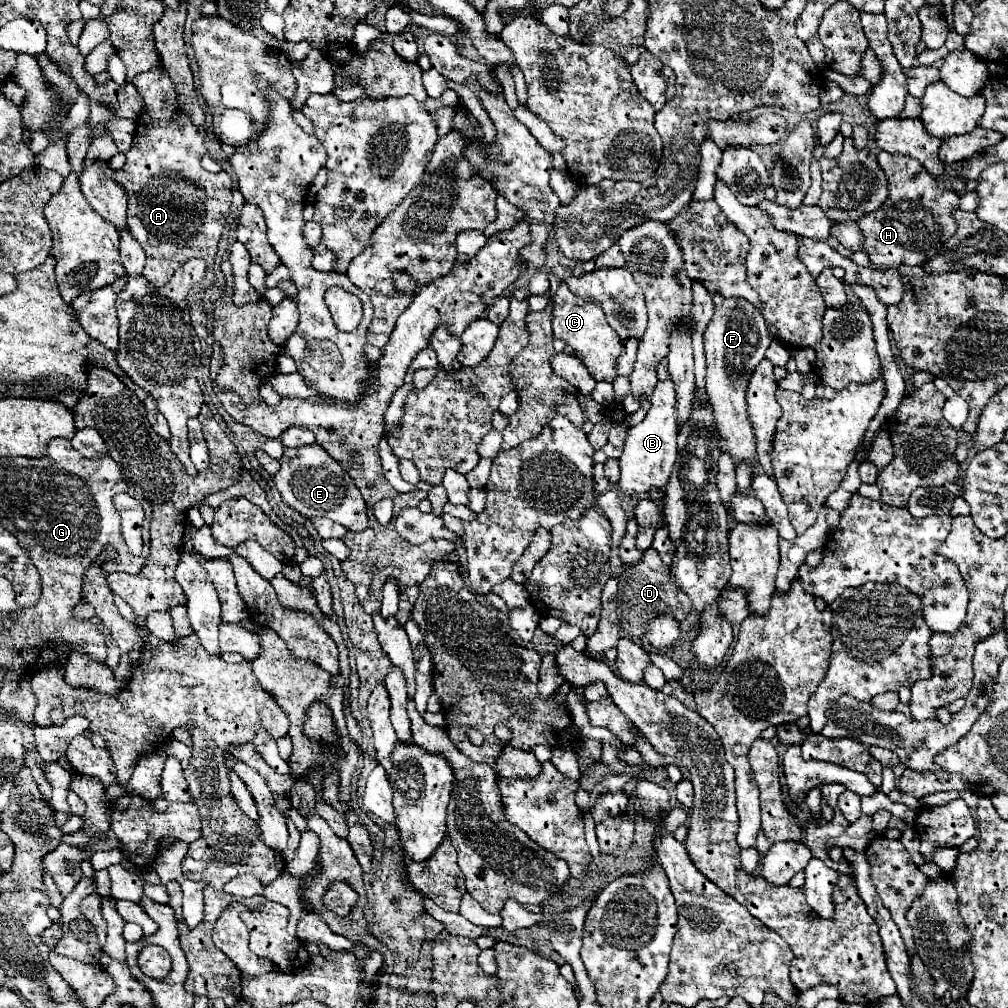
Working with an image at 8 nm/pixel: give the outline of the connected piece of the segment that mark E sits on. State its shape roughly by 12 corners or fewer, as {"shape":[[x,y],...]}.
{"shape":[[320,444],[286,448],[274,476],[302,516],[366,530],[368,506]]}

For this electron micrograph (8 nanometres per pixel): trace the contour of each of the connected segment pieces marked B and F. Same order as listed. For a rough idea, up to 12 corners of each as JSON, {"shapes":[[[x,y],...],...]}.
{"shapes":[[[658,380],[620,456],[622,494],[664,488],[676,462],[676,390]],[[712,296],[706,390],[720,448],[756,466],[746,386],[772,338],[742,298]]]}

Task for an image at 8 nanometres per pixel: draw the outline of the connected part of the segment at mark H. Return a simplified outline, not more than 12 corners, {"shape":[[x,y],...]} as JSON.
{"shape":[[880,150],[890,196],[858,220],[874,268],[924,264],[960,196]]}

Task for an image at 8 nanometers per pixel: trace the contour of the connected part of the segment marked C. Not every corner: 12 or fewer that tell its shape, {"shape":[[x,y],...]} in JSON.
{"shape":[[554,296],[552,330],[596,382],[614,382],[622,340],[604,310]]}

